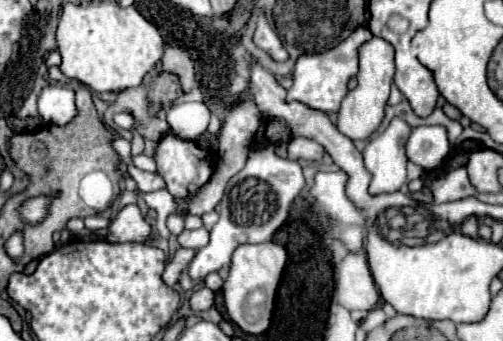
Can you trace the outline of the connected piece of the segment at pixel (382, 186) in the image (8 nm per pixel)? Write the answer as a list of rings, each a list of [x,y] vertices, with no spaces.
[[[392,119],[390,125],[370,139],[362,151],[364,167],[372,175],[370,195],[394,193],[406,183],[406,137],[410,127],[402,119]]]

